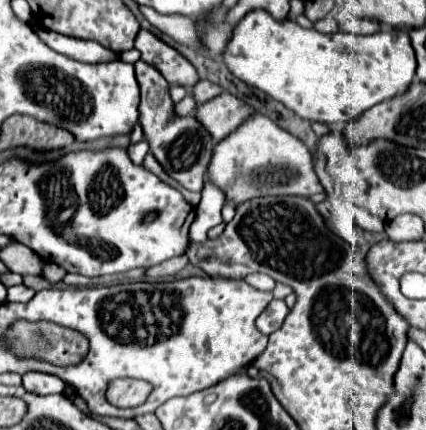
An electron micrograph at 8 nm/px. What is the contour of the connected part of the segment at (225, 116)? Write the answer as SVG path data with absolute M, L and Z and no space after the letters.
M220 93L218 97L198 105L194 117L218 143L220 139L224 139L224 135L230 135L232 129L236 129L236 125L240 125L252 113L254 109L238 97L230 93Z

